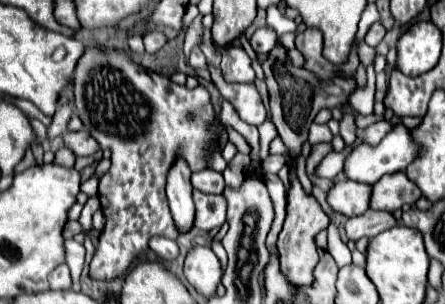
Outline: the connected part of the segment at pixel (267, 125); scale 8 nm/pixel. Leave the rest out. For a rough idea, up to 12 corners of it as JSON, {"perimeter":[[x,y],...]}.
{"perimeter":[[267,118],[258,126],[260,158],[269,156],[270,142],[278,136],[276,127]]}

